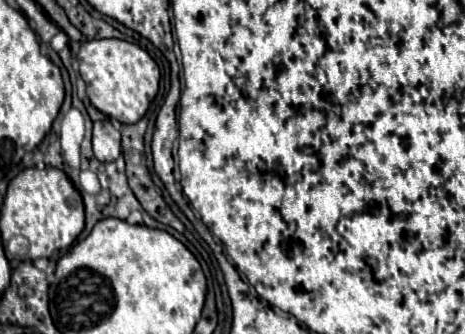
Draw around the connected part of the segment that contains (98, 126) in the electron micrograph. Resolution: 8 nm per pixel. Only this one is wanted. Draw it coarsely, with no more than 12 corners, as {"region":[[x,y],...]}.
{"region":[[111,120],[93,124],[93,154],[113,162],[121,134]]}

